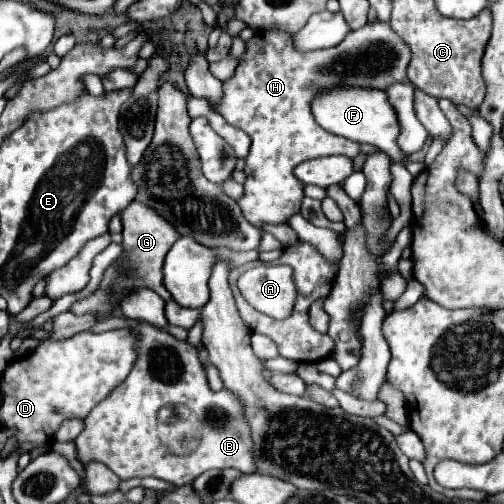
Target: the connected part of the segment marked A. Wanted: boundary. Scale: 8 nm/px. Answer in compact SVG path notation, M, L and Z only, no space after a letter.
M288 265L254 267L238 279L238 289L255 309L274 319L289 317L296 301L294 273Z

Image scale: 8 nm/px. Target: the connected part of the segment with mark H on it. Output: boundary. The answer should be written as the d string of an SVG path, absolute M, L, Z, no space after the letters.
M386 21L366 23L350 31L342 43L316 51L298 51L294 37L280 29L258 31L254 39L246 41L246 51L234 75L222 83L222 97L218 103L212 103L212 111L252 137L244 169L244 197L238 201L250 225L260 229L264 223L286 223L290 215L300 211L304 185L294 175L294 167L302 159L326 155L354 159L360 153L360 143L332 135L314 121L314 95L324 89L348 85L384 91L394 83L406 81L410 59L408 45Z

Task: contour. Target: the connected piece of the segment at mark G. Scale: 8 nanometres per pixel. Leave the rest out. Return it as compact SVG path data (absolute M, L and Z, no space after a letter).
M130 203L122 213L122 255L114 261L120 265L110 265L104 275L100 285L96 287L96 291L92 291L88 297L78 299L70 311L74 315L94 315L96 319L108 319L112 315L112 297L122 297L128 295L136 289L152 289L156 291L164 301L170 301L170 293L162 283L162 265L164 265L164 257L170 251L170 247L176 243L176 239L180 237L180 233L176 233L176 229L172 225L168 225L168 221L164 221L158 213L152 213L152 209L146 209L146 205L140 203Z

